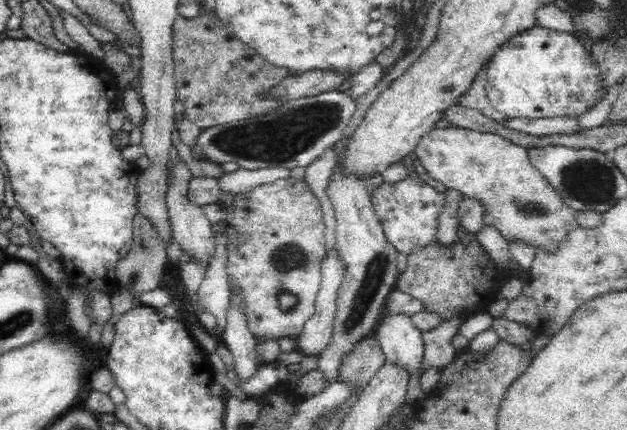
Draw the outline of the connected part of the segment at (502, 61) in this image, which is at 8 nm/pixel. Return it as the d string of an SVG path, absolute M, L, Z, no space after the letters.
M538 25L514 35L487 64L490 103L510 118L578 118L591 109L601 90L599 69L576 36Z

